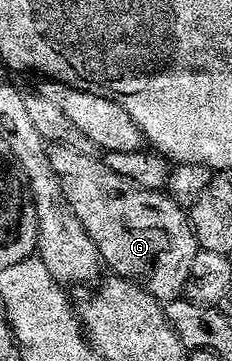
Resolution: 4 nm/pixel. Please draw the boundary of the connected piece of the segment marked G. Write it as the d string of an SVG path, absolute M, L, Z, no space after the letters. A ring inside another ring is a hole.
M51 146L53 172L63 185L69 208L97 244L112 275L135 282L160 304L184 297L200 244L191 227L191 216L162 190L146 190L117 176L106 161L81 156L73 148Z

